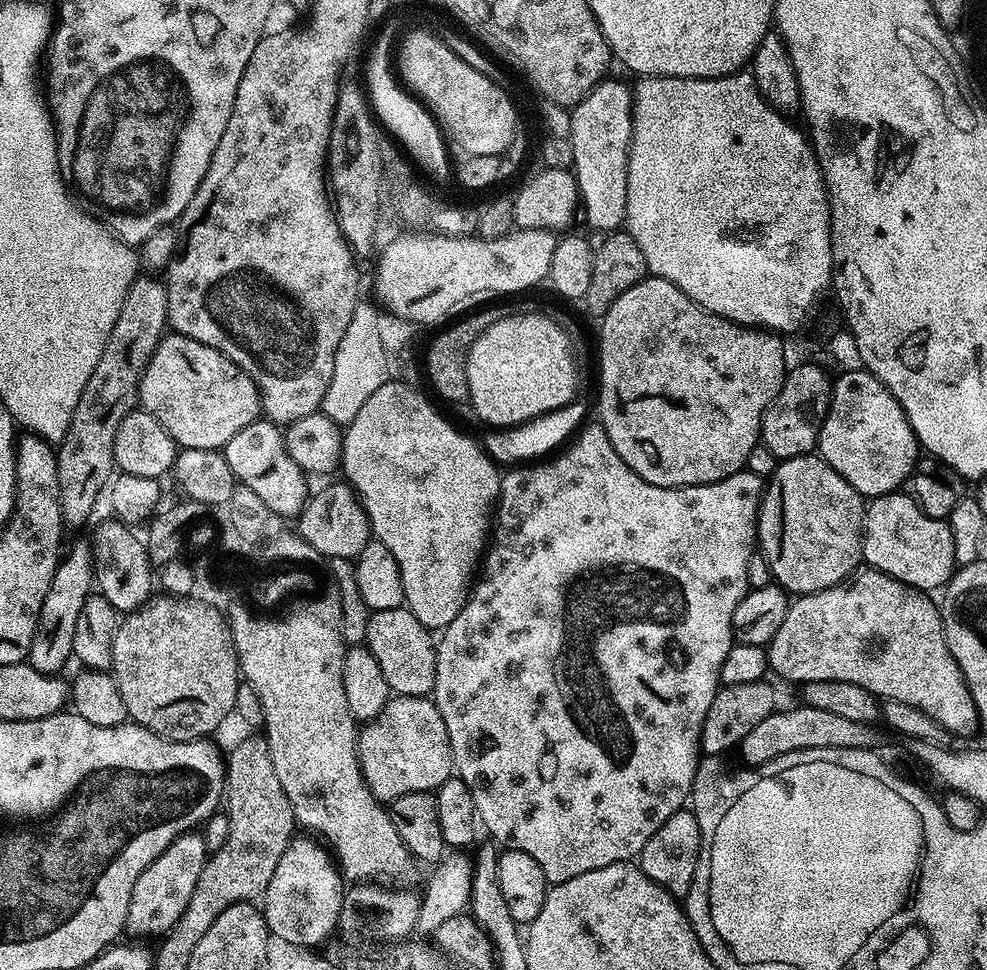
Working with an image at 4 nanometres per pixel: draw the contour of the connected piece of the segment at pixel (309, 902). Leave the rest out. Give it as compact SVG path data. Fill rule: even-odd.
M289 846L278 858L278 866L274 866L274 874L268 883L264 895L268 897L268 916L264 919L271 922L274 935L284 940L285 945L301 943L309 949L323 945L329 939L328 929L337 931L341 917L336 911L346 904L346 884L341 877L320 870L308 880L302 877L302 853L297 847Z

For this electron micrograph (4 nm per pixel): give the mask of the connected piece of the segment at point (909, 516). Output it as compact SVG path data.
M900 490L873 496L867 501L862 560L867 567L877 568L903 584L921 590L943 589L958 567L949 521L930 518L911 496Z

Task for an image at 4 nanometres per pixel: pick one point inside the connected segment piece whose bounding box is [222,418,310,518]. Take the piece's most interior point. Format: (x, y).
(258, 458)

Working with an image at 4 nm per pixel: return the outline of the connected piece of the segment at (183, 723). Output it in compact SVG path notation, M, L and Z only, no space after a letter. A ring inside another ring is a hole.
M167 594L153 595L136 612L127 613L121 619L118 626L118 634L114 634L114 646L112 647L111 674L116 679L118 694L126 706L131 723L140 724L143 728L150 729L154 734L163 736L165 740L199 740L211 737L212 731L229 715L233 715L236 706L236 691L242 682L240 662L236 658L236 647L232 644L232 630L229 621L214 608L211 603L204 603L193 598L181 598Z

